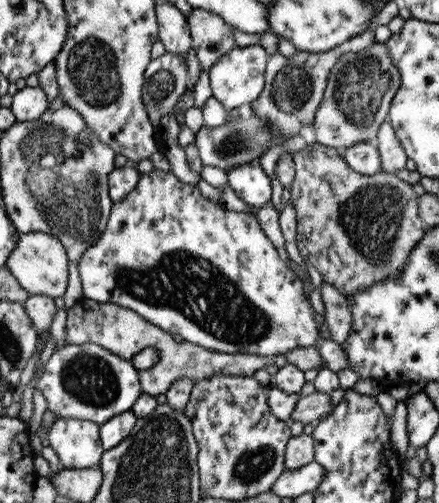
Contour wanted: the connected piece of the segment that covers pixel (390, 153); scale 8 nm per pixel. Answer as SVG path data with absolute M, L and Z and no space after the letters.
M387 121L378 126L375 137L374 143L378 150L378 157L380 157L381 170L395 174L404 168L407 157L392 126Z

